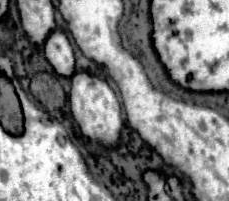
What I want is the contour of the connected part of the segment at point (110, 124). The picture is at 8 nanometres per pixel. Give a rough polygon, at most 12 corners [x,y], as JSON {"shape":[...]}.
{"shape":[[71,77],[71,115],[83,137],[119,147],[121,103],[107,81]]}

